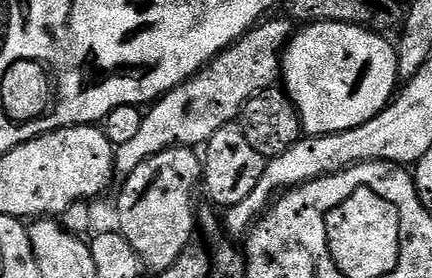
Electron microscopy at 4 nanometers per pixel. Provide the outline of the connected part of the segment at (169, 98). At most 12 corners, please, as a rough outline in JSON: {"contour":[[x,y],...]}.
{"contour":[[259,21],[143,113],[115,149],[126,179],[174,146],[205,147],[271,89],[296,26]]}

